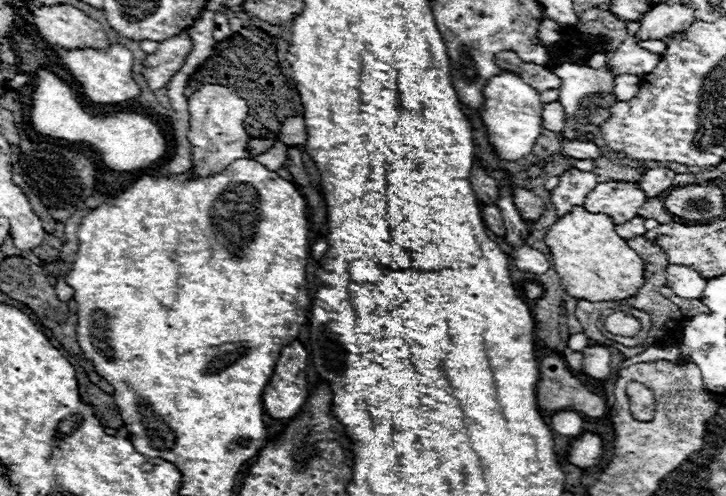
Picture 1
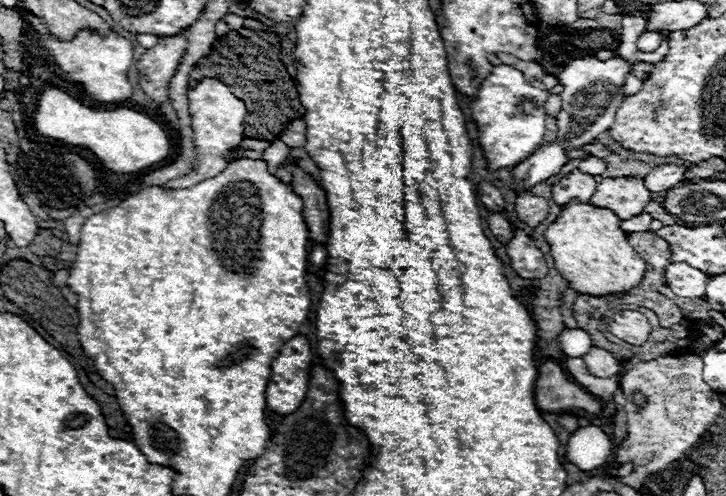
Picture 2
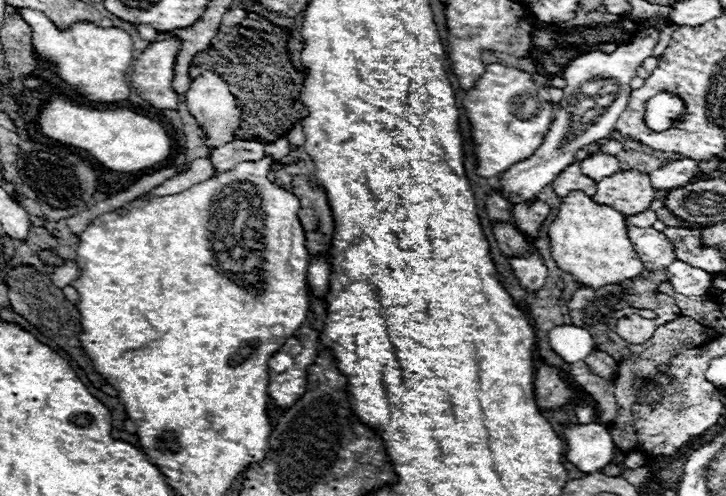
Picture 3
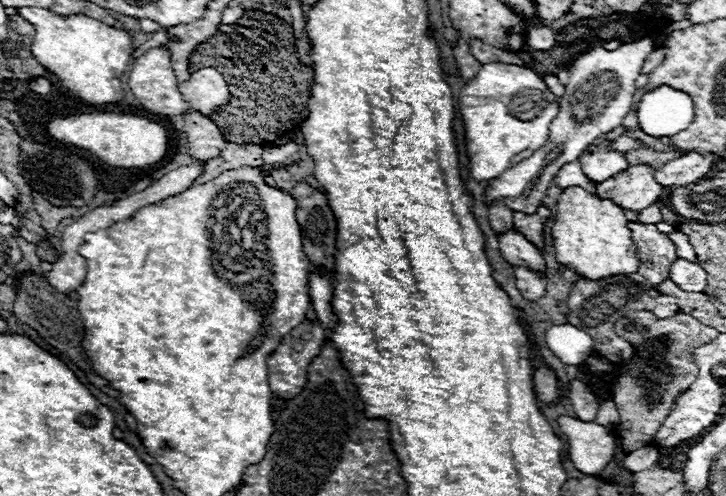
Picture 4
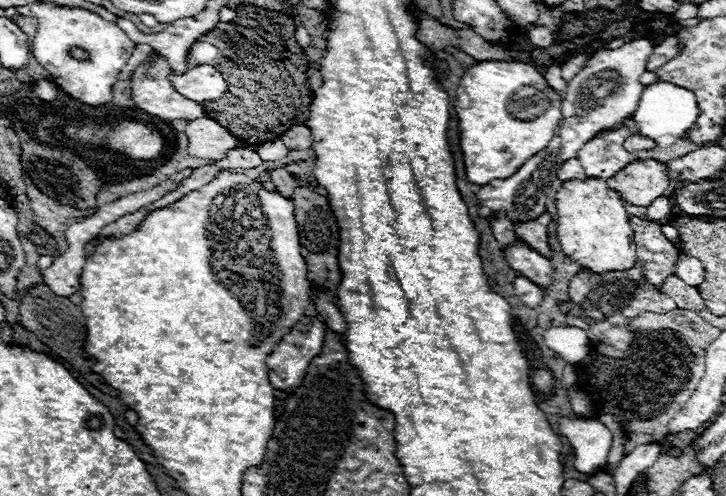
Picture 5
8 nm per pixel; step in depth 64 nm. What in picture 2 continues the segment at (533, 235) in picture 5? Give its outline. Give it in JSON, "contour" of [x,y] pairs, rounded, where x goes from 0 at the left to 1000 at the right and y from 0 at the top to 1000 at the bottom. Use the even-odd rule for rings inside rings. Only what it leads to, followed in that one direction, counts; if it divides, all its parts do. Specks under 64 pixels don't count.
{"contour":[[[730,387],[716,391],[711,403],[711,435],[719,452],[730,460],[738,460],[755,435],[755,427],[758,427],[755,407],[744,395],[733,395]]]}

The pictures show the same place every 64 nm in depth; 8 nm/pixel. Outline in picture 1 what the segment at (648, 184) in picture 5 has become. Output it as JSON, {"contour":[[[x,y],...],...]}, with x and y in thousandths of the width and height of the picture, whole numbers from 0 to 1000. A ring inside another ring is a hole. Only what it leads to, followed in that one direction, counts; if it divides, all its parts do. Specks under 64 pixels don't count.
{"contour":[[[826,367],[807,399],[804,419],[813,427],[832,427],[848,452],[879,435],[879,419],[890,407],[887,387],[876,367]]]}

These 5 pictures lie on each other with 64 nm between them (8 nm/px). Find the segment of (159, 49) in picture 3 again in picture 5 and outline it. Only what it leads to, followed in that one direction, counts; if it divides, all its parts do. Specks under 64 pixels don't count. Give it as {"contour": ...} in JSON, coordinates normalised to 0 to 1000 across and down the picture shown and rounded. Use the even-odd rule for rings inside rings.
{"contour":[[[226,117],[215,121],[204,157],[198,157],[201,141],[204,141],[204,125],[198,121],[187,141],[187,149],[182,153],[182,190],[185,190],[187,214],[196,226],[230,246],[248,238],[269,242],[285,234],[277,212],[237,177],[237,169],[231,165],[234,133]]]}

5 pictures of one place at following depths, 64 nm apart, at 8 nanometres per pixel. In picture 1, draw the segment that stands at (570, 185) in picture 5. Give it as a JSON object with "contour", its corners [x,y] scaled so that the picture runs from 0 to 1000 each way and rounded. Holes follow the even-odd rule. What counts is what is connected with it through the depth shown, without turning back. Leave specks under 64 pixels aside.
{"contour":[[[791,415],[755,460],[749,488],[760,508],[763,544],[771,552],[771,569],[785,597],[815,609],[860,605],[873,597],[887,573],[884,520],[848,472],[846,456],[840,435],[815,431],[804,415]]]}

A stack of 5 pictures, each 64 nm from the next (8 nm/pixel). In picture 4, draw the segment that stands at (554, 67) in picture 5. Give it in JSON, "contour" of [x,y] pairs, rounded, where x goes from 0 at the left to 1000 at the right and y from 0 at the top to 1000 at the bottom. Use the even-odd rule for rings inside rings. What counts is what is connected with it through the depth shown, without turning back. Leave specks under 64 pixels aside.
{"contour":[[[752,149],[749,153],[749,165],[752,165],[752,173],[755,173],[755,181],[760,190],[766,190],[766,194],[774,194],[777,190],[777,169],[771,169],[771,161],[769,161],[766,149]]]}

